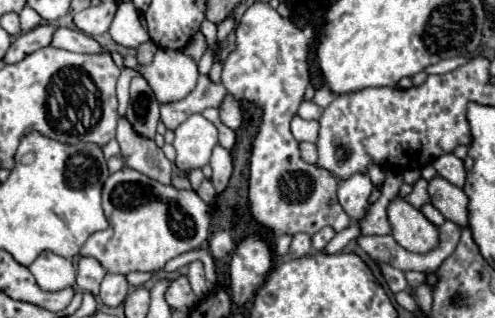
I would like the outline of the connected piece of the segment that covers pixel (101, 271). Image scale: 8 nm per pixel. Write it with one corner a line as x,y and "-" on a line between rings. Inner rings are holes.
80,257
78,259
76,285
82,291
88,291
92,295
98,295
98,289
100,289
100,283
102,283
104,277
106,277
106,269
98,261
94,261
90,257

